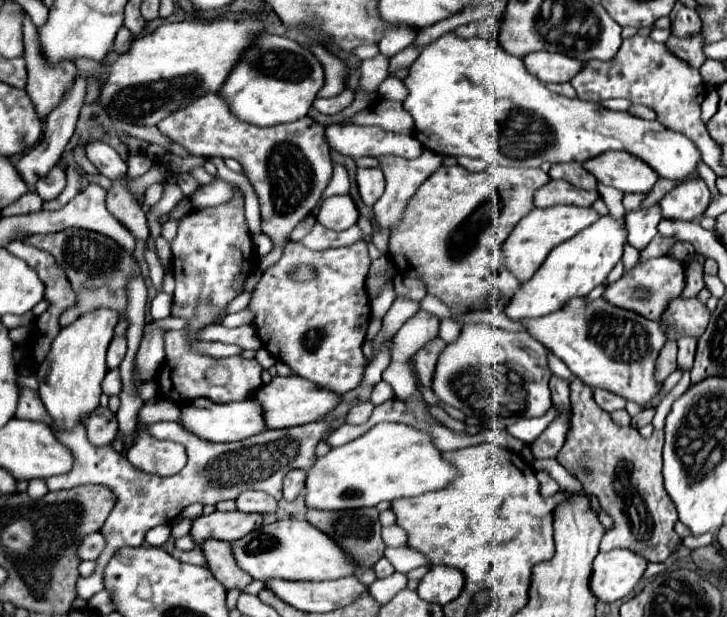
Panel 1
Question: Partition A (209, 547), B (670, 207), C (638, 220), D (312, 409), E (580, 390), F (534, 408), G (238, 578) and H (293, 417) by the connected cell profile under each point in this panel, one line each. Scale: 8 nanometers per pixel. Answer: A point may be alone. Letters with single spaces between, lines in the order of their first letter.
A G
B
C
D H
E
F

